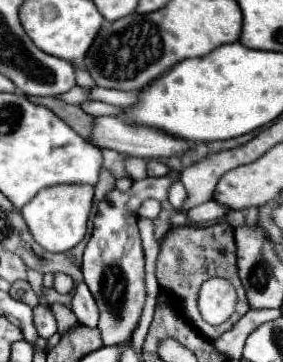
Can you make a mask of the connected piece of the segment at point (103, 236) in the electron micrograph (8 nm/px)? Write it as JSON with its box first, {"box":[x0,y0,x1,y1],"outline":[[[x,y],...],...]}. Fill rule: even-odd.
{"box":[84,178,174,346],"outline":[[[144,178],[136,180],[130,190],[120,192],[112,190],[100,204],[98,214],[94,218],[92,238],[84,250],[84,282],[88,284],[92,296],[96,298],[100,310],[98,328],[102,332],[104,346],[114,346],[130,338],[138,320],[142,316],[142,306],[146,300],[146,286],[144,286],[144,250],[140,232],[136,226],[136,210],[146,198],[154,198],[160,202],[168,198],[168,188],[174,180],[172,178]]]}

